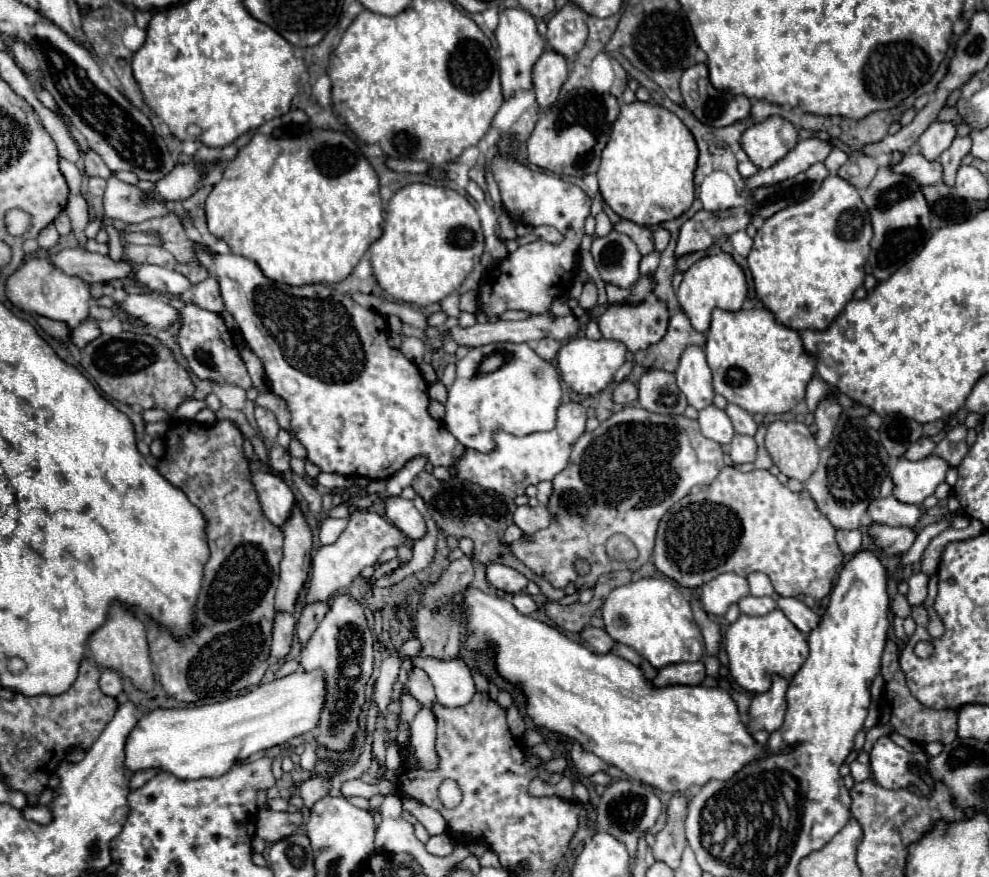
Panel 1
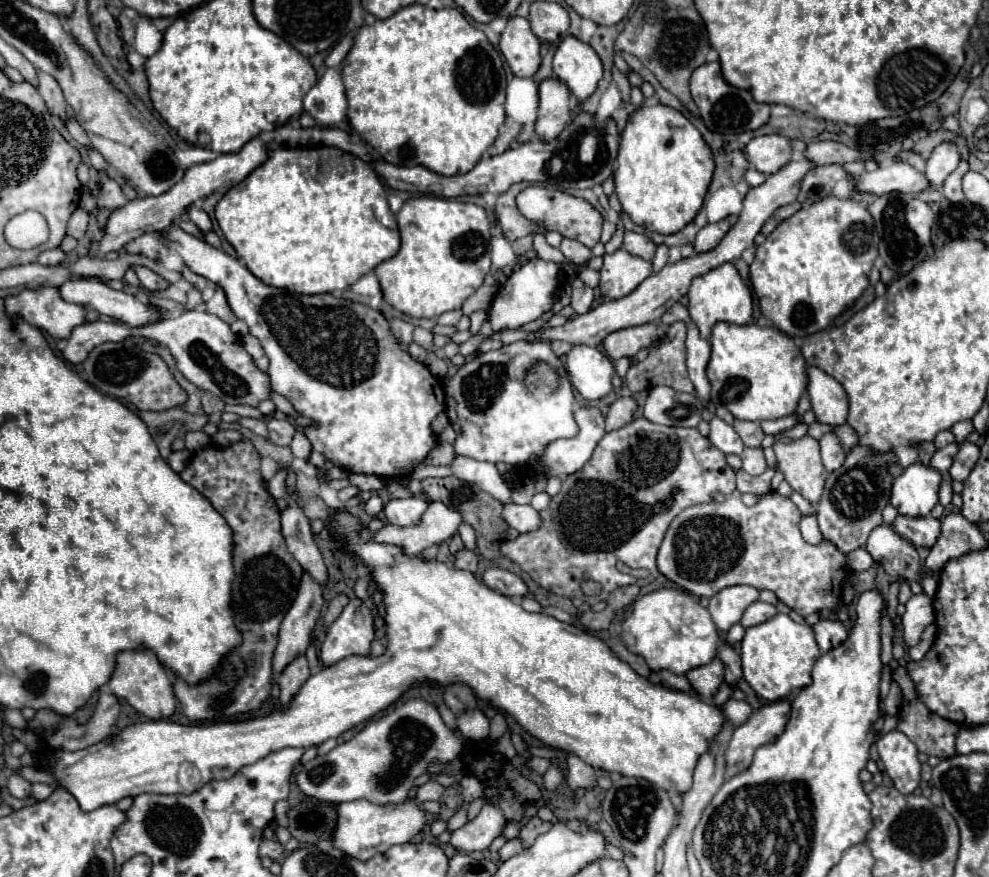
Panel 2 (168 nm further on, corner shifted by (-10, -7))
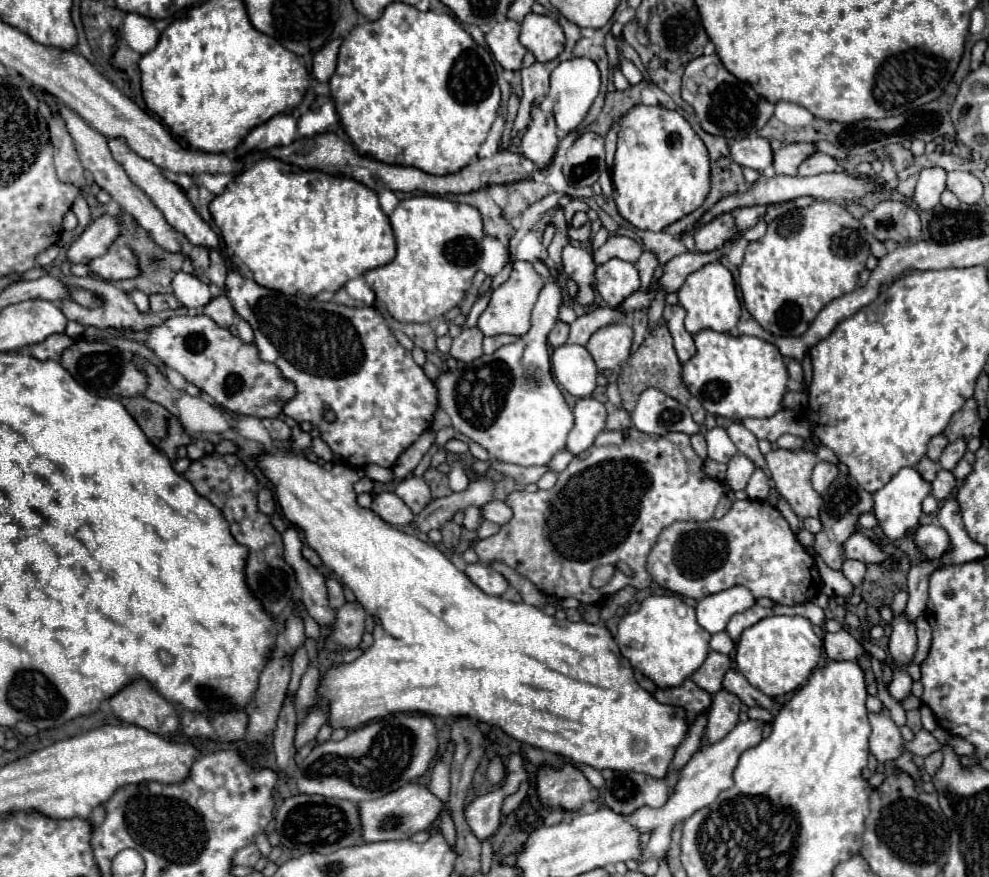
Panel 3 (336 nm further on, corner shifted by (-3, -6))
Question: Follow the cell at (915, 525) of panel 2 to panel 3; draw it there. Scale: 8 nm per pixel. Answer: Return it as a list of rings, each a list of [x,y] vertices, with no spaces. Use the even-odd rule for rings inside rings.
[[[921,525],[915,531],[915,543],[927,555],[927,559],[939,559],[951,549],[951,539],[943,527]]]

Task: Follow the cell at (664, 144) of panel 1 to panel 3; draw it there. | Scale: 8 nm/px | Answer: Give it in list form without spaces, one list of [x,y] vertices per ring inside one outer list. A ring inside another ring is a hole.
[[[635,105],[619,121],[611,177],[619,215],[637,229],[661,231],[703,205],[709,195],[709,153],[677,111]]]

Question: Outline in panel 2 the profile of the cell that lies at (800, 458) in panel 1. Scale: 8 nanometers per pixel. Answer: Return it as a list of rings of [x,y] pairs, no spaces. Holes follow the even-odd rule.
[[[802,436],[792,442],[774,442],[774,452],[778,460],[778,470],[784,474],[786,482],[800,492],[808,502],[816,504],[824,490],[826,468],[820,460],[818,440],[812,436]]]

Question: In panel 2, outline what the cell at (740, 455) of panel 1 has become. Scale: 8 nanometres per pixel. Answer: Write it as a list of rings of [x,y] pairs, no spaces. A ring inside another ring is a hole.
[[[744,448],[742,452],[742,470],[756,476],[762,474],[768,466],[766,466],[766,458],[764,458],[764,450],[762,448]]]

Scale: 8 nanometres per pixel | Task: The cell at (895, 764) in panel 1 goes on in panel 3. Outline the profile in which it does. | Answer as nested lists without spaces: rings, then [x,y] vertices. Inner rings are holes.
[[[883,707],[879,713],[869,713],[869,723],[873,729],[869,737],[869,747],[875,759],[879,763],[897,759],[903,751],[903,737],[899,733],[899,727],[893,723],[889,711]]]

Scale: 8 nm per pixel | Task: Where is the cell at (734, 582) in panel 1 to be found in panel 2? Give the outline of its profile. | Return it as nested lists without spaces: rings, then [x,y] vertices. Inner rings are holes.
[[[728,586],[710,598],[708,612],[712,622],[720,630],[728,630],[732,624],[740,622],[746,606],[758,600],[758,590],[754,586]]]

